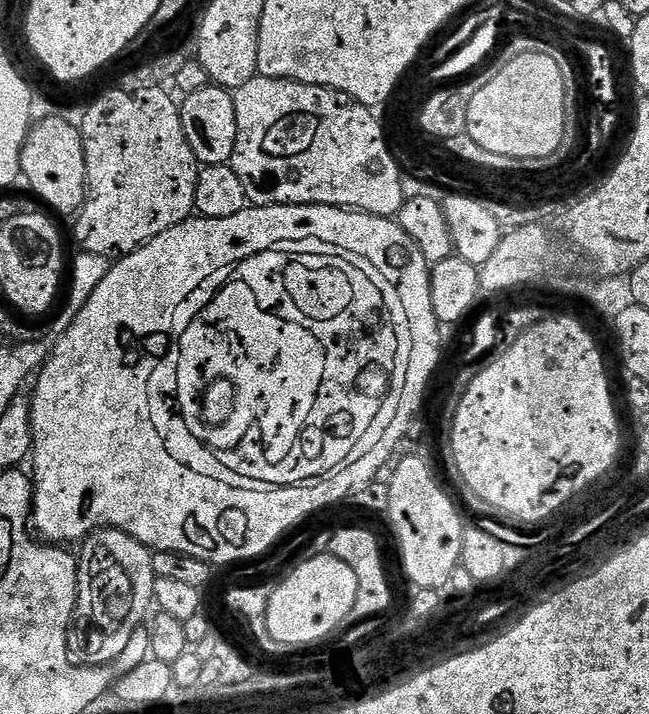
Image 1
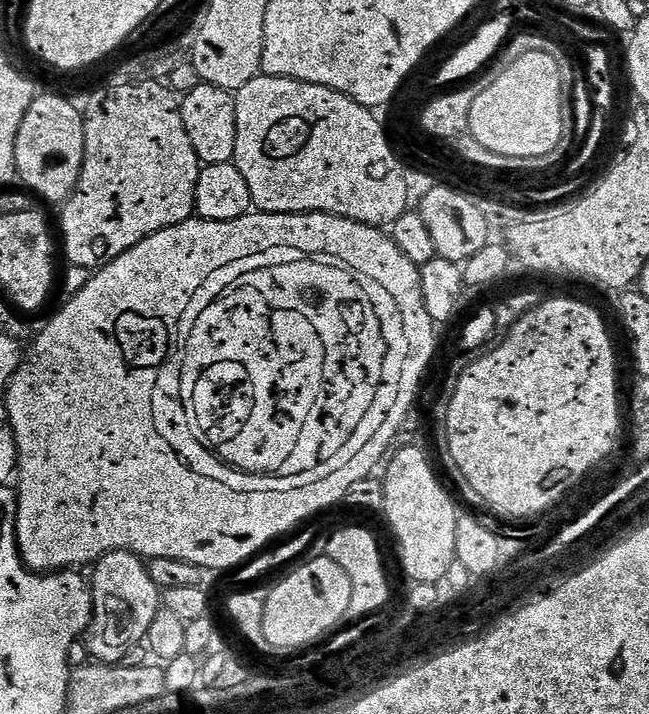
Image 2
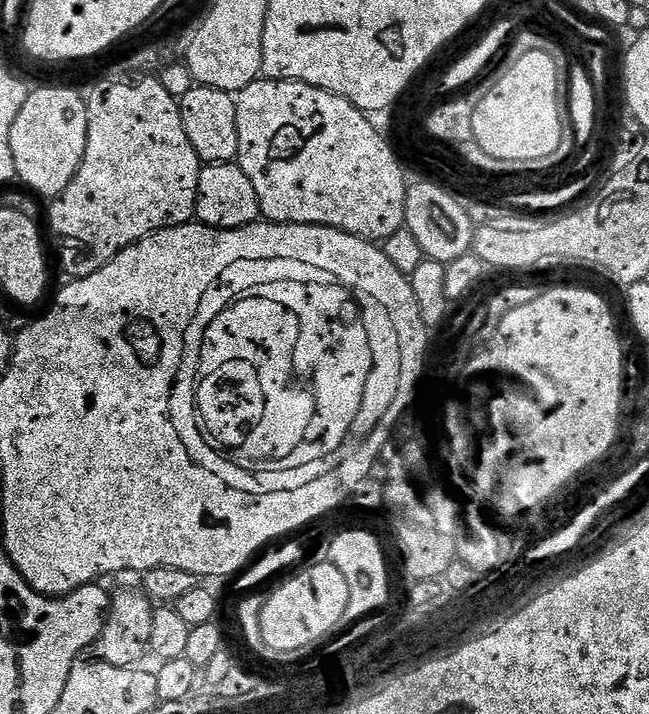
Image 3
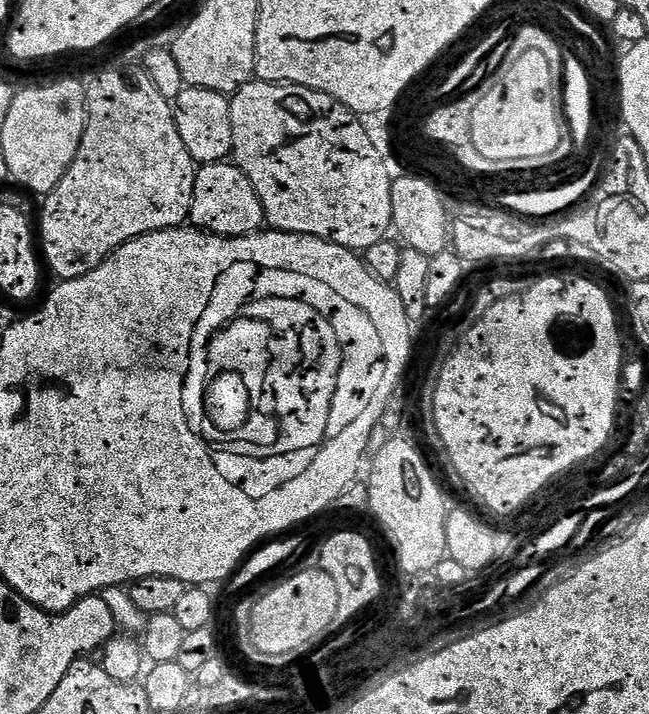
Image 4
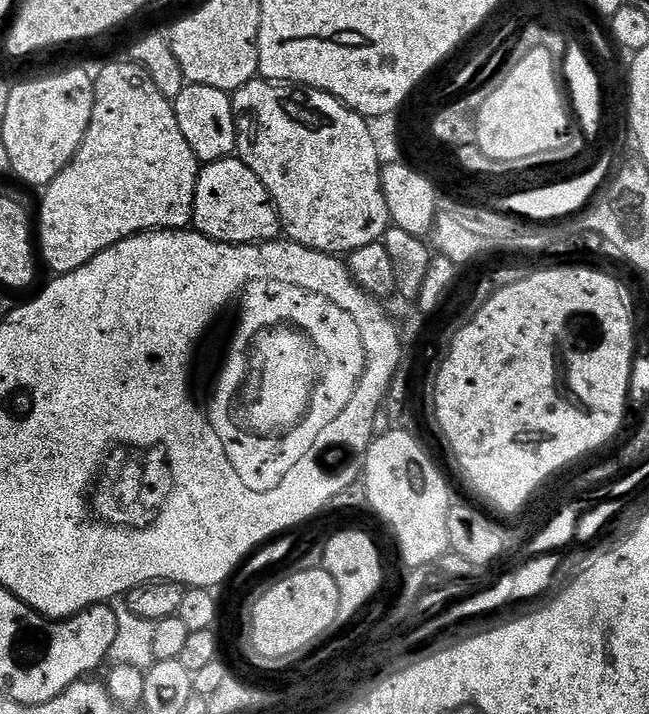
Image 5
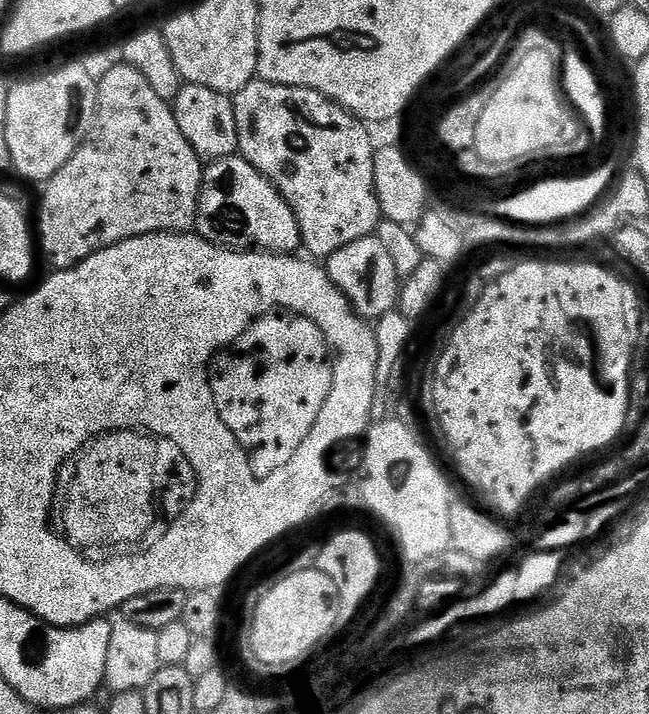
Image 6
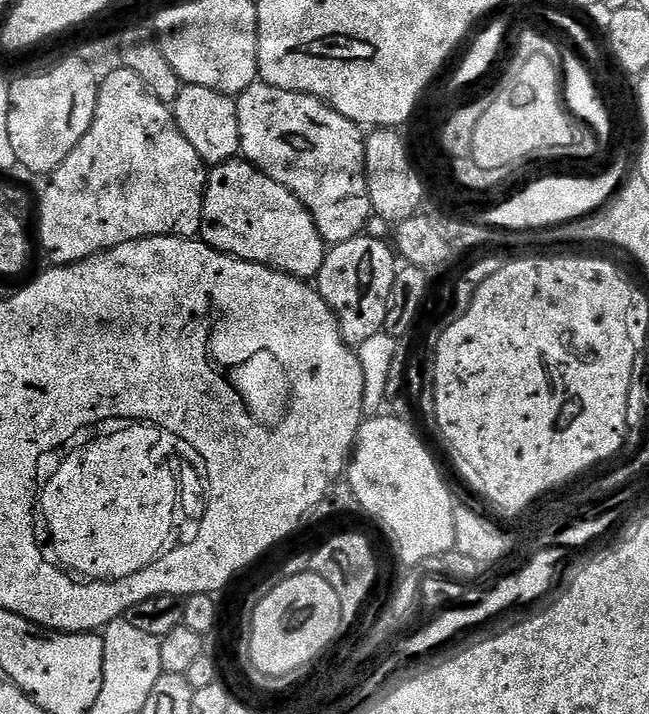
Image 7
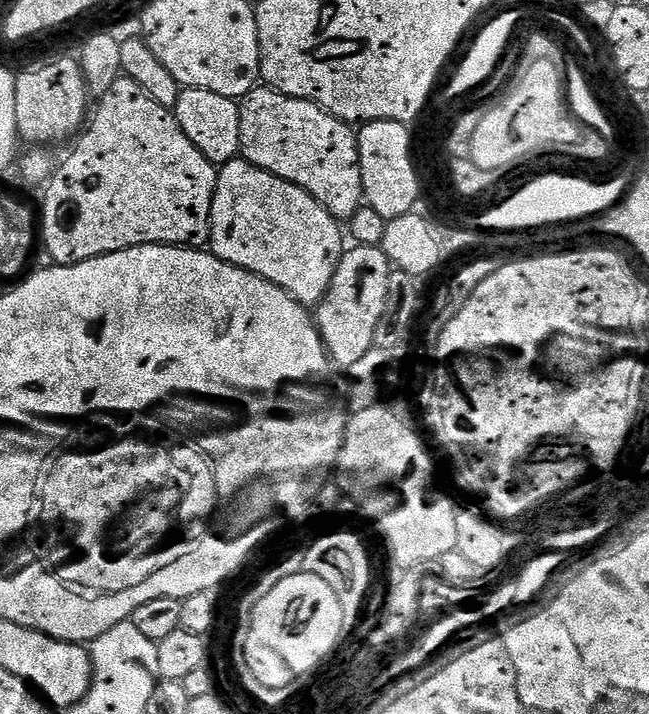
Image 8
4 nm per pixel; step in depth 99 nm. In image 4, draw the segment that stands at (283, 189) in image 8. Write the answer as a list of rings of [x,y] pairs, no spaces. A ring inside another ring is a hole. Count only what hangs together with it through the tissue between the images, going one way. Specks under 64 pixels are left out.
[[[239,163],[205,164],[196,173],[191,223],[215,236],[248,236],[265,227],[264,204],[254,182]]]

